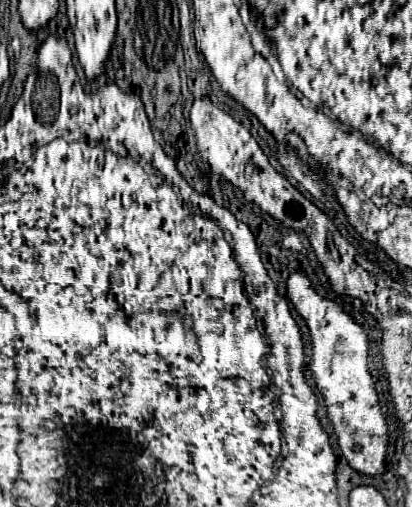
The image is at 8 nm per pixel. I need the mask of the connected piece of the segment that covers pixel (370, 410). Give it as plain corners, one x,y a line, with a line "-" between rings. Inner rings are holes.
293,273
287,281
287,297
307,321
311,333
311,371
319,393
325,399
329,421
339,437
339,447
349,465
365,475
379,475
385,467
387,423
381,415
377,391
367,371
367,333
337,303
319,297
309,279

